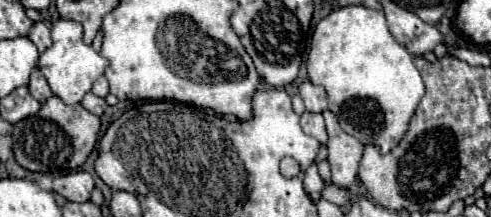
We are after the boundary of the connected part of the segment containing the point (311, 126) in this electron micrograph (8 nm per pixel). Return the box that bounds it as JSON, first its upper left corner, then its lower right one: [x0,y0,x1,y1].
[301,112,327,144]

